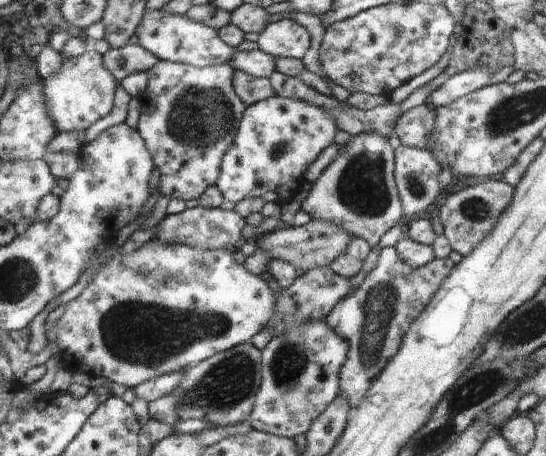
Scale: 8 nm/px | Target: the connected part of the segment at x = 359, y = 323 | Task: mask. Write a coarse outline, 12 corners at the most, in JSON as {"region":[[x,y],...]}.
{"region":[[394,247],[326,324],[349,346],[339,395],[357,407],[454,268]]}

